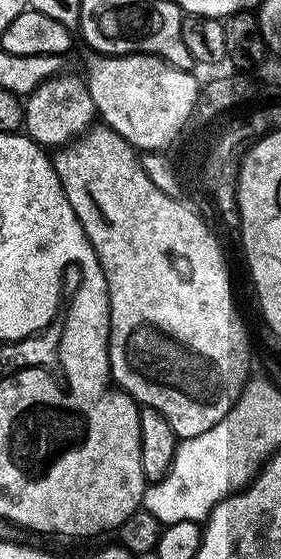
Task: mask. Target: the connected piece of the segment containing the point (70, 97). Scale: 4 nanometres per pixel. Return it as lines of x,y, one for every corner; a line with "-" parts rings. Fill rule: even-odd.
67,75
52,76
44,84
37,86
37,90
33,90
30,96
26,97
23,110
25,132
40,146
70,144
96,123
95,103
87,89
86,79
79,77
78,80
75,76

